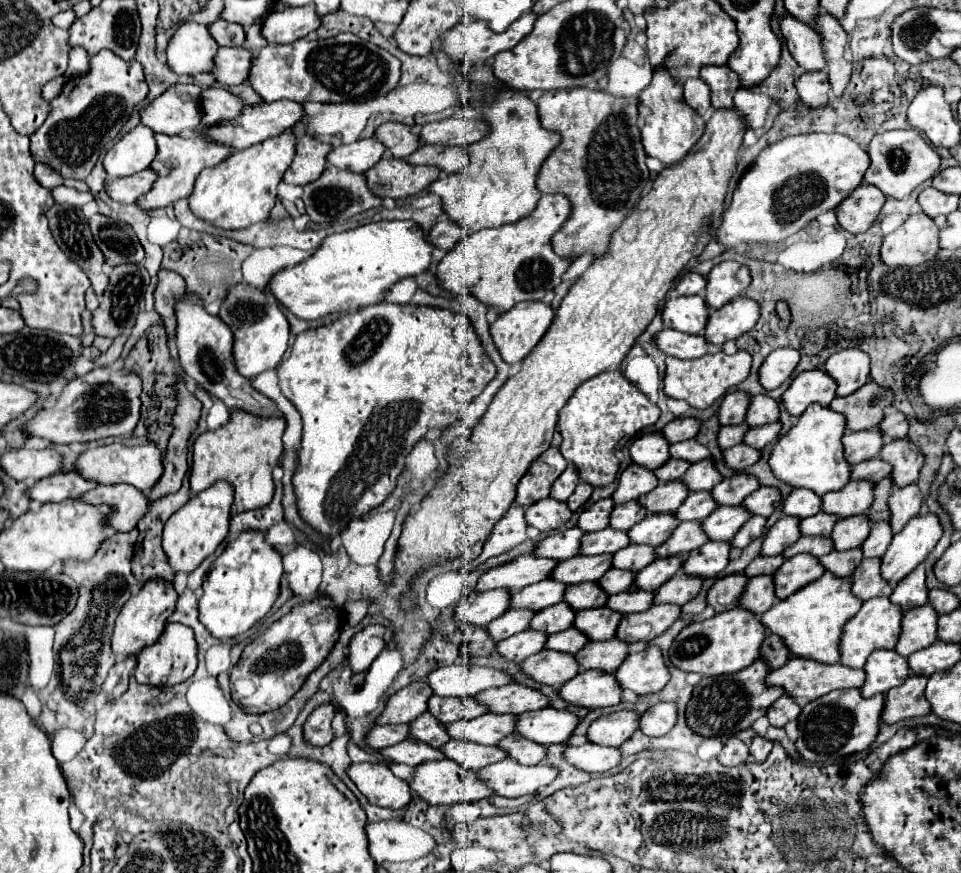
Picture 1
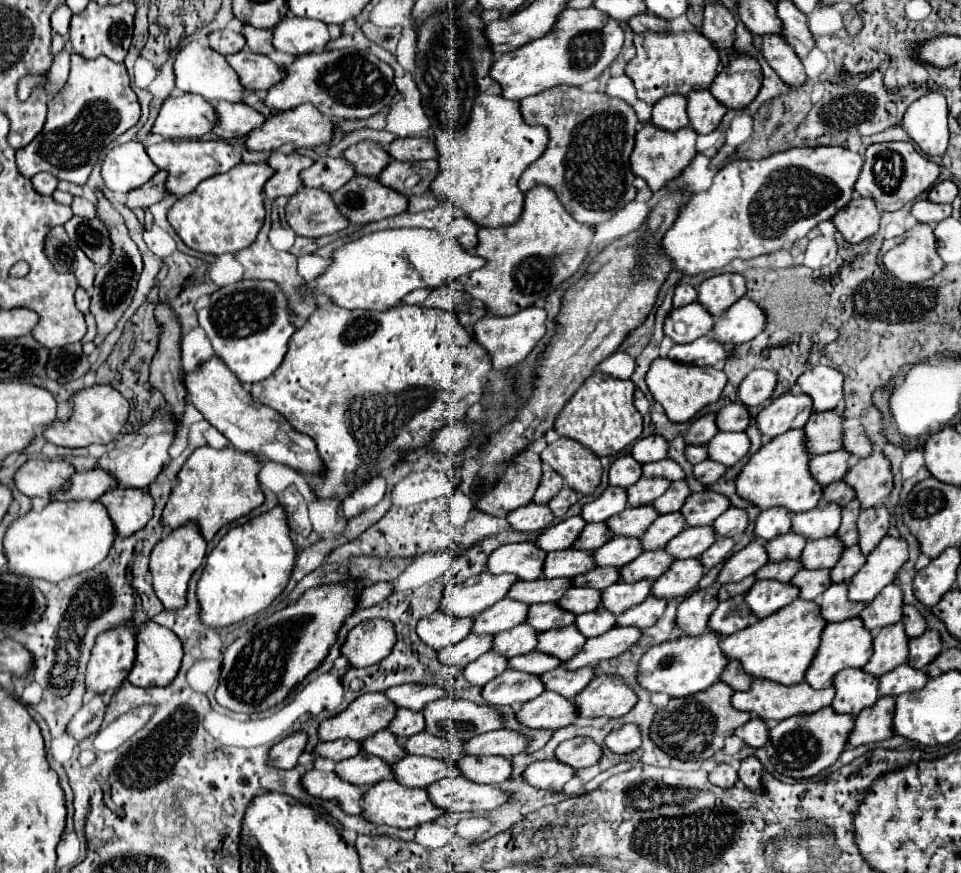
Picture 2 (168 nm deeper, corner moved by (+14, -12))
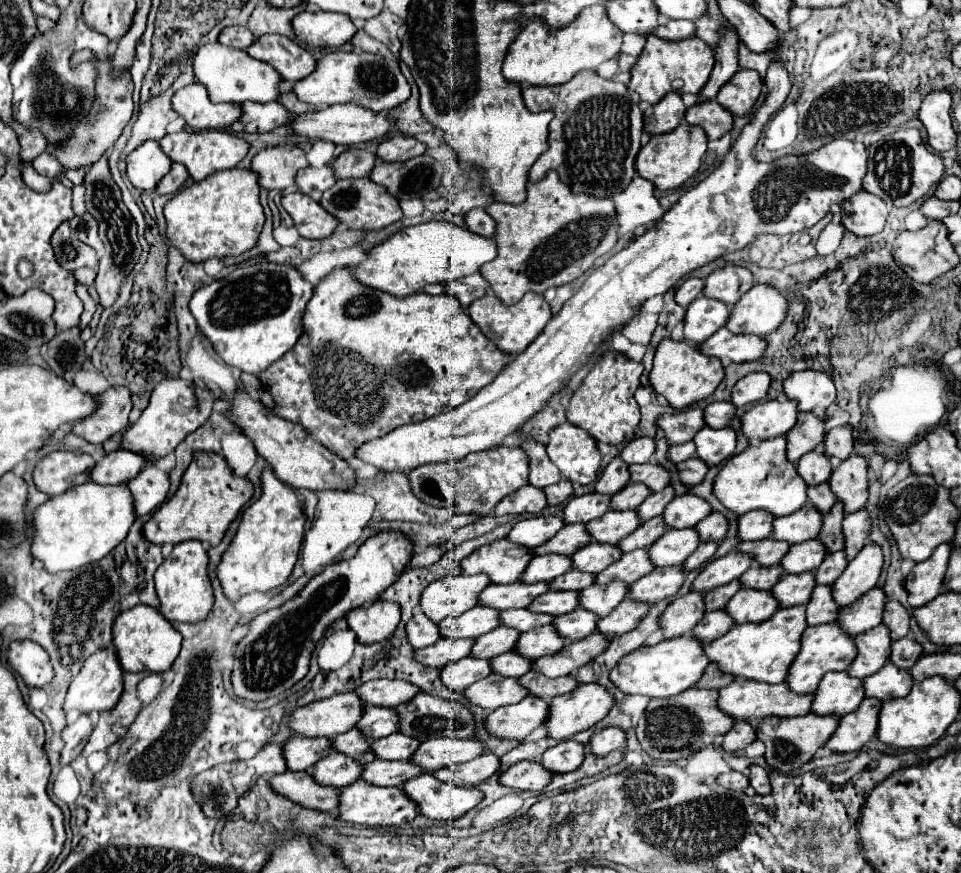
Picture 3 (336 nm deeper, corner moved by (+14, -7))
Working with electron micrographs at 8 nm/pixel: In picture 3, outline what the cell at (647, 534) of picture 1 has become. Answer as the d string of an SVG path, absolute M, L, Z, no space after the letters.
M588 543L580 551L572 555L572 569L576 571L586 571L586 573L600 573L614 561L618 561L622 551L616 545L606 545L606 543Z

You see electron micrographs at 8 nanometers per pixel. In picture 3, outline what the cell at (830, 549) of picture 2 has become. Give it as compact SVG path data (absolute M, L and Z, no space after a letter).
M810 539L806 543L792 545L788 553L782 557L780 565L784 573L804 573L814 571L826 557L826 547L818 539Z

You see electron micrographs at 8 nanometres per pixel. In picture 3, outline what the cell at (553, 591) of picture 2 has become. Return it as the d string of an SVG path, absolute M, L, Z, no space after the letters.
M522 581L510 583L510 585L488 585L484 587L478 603L484 607L498 607L500 611L504 609L518 609L518 607L528 607L538 595L546 593L550 587L548 583L532 583L526 585Z

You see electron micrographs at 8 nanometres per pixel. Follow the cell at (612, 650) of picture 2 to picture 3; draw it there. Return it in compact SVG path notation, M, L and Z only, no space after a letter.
M594 633L582 641L566 643L562 647L562 651L558 651L554 655L544 655L542 659L532 661L532 671L538 671L550 679L572 675L582 665L586 665L588 661L598 657L598 653L602 653L606 649L608 641L610 641L608 637Z

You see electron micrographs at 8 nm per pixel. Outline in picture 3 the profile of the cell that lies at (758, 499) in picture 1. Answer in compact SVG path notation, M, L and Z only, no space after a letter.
M714 511L706 519L702 519L702 523L698 523L698 527L694 527L694 529L698 531L700 541L716 541L716 543L720 543L726 537L728 521L726 521L724 515L718 515Z

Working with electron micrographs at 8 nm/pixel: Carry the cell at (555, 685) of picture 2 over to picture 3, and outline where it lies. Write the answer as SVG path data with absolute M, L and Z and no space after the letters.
M528 671L526 675L522 675L518 679L518 683L528 689L528 695L532 697L540 697L544 701L550 701L558 695L566 695L570 691L574 691L578 687L578 683L566 675L566 677L558 677L558 679L548 679L548 677L542 677L538 675L536 671Z

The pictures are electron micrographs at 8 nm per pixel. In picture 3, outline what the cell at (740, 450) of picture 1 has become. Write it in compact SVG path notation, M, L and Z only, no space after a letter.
M690 457L690 459L682 461L682 463L678 463L676 467L678 467L680 481L682 481L686 487L698 485L698 483L704 479L706 471L708 471L708 465L702 463L702 459L698 459L698 457Z

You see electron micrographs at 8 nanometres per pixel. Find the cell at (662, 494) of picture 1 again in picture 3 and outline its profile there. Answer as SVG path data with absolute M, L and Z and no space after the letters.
M606 511L606 515L586 523L588 535L598 543L618 545L640 525L636 511Z

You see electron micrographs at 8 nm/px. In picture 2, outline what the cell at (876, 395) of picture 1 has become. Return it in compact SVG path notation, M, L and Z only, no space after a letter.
M836 410L826 412L812 412L810 420L804 426L806 438L808 438L808 450L810 454L824 454L834 452L842 448L842 436L844 436L844 416Z

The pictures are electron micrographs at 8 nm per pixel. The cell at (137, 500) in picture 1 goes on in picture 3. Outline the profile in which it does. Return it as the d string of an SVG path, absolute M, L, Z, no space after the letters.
M150 465L142 469L136 479L128 481L128 489L134 495L136 511L142 517L164 503L170 489L168 471L160 471L156 465Z

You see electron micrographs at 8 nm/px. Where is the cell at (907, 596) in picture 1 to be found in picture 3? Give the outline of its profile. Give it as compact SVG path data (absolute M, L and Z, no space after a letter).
M874 587L866 595L862 595L858 601L846 607L840 607L836 623L848 635L860 635L862 631L870 631L872 627L882 623L884 601L886 601L884 591Z

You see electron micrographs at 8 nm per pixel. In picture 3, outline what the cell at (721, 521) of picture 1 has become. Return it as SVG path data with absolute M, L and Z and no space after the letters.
M668 529L650 549L650 561L656 567L682 565L686 557L700 545L698 533L694 529Z

